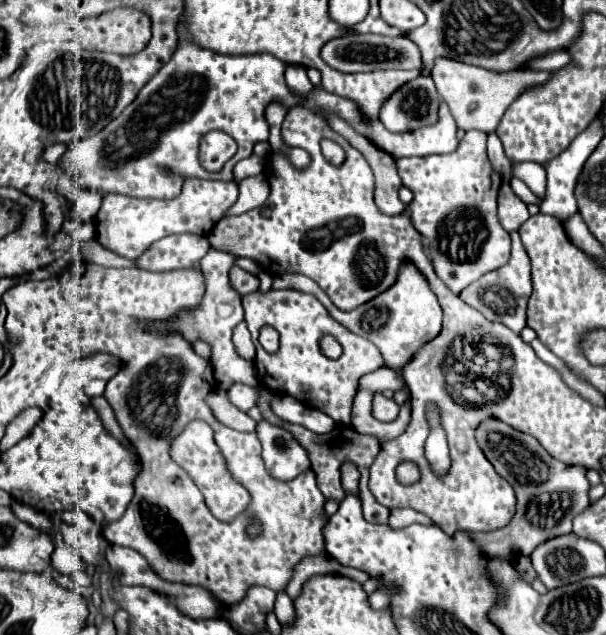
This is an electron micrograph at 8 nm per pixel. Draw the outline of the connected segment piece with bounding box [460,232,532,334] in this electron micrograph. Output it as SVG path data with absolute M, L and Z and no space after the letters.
M512 232L512 256L510 262L498 270L492 270L488 274L484 274L482 278L478 278L476 282L472 282L468 288L464 288L460 292L460 298L470 304L472 308L476 308L478 312L482 312L488 320L494 322L502 322L504 326L508 326L512 332L520 334L522 328L526 326L526 304L532 293L531 280L531 264L522 248L520 236L518 232Z

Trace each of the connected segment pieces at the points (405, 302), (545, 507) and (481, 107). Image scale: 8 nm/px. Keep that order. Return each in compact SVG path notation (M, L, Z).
M410 262L402 264L394 286L390 286L386 292L378 294L370 302L366 302L350 312L338 310L330 302L330 298L320 290L320 286L316 286L310 278L306 278L302 274L275 274L272 288L300 290L300 292L316 296L336 322L340 322L350 332L356 332L358 336L364 336L374 346L378 346L380 354L384 356L384 364L388 368L392 368L394 372L400 372L400 368L404 368L404 364L408 364L412 360L412 354L416 354L424 344L428 344L430 340L434 340L440 334L440 322L442 322L440 304L438 304L436 296L432 294L426 278Z
M496 418L482 422L478 428L478 444L496 472L508 480L516 494L516 514L510 524L492 532L468 532L486 556L510 560L510 550L520 550L530 556L540 542L572 532L572 518L590 504L586 468L554 460L532 436L518 432Z
M440 58L430 70L430 76L438 88L438 94L450 106L450 112L458 128L476 128L482 132L494 132L504 110L530 86L544 84L550 78L550 72L518 70L518 72L492 72L480 66L470 66L458 60Z

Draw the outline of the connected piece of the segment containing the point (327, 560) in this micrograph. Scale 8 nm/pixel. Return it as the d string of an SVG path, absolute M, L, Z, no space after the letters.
M322 552L320 556L306 556L304 560L300 560L300 564L296 564L296 568L292 568L292 580L288 582L286 594L294 600L300 594L306 578L310 578L312 574L342 574L358 582L366 582L370 578L368 572L344 566L338 560L332 560L332 556L328 556L326 552Z

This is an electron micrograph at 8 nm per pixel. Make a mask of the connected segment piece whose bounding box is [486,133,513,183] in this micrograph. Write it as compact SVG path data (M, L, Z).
M496 133L488 134L487 136L487 154L493 166L496 168L504 182L510 182L512 179L512 162L506 157L500 138Z

